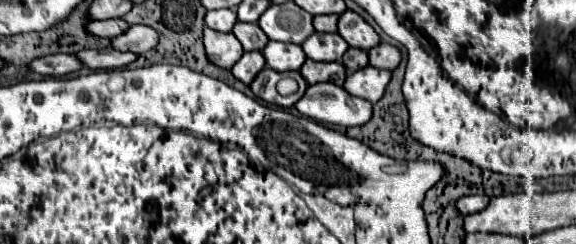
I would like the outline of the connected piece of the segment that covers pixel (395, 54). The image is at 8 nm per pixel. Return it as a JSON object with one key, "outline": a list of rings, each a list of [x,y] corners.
{"outline":[[[379,43],[377,47],[369,49],[369,65],[373,65],[373,67],[393,71],[393,67],[397,67],[397,63],[401,63],[401,51],[395,45]]]}

